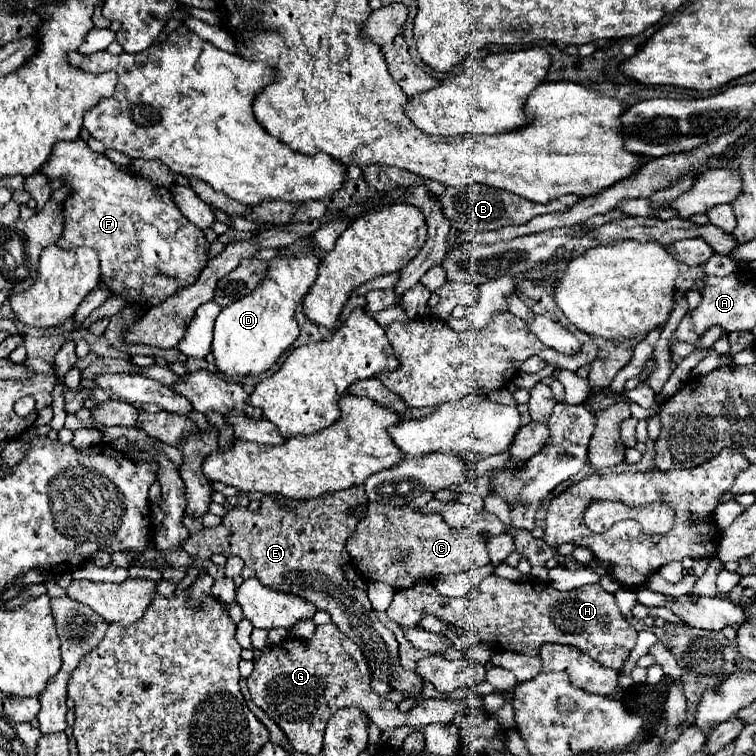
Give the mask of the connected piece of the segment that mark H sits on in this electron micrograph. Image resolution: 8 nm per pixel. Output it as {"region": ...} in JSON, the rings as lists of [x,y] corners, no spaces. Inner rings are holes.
{"region":[[[490,575],[480,585],[476,585],[468,595],[464,595],[460,599],[444,597],[432,585],[422,583],[422,585],[410,587],[410,589],[396,591],[394,601],[388,607],[386,615],[400,625],[412,627],[412,625],[420,623],[420,617],[424,611],[436,615],[442,621],[448,621],[448,623],[462,627],[464,631],[472,633],[478,641],[490,645],[494,651],[516,651],[516,653],[524,653],[524,655],[538,655],[538,651],[544,643],[562,643],[562,645],[578,647],[582,653],[590,655],[600,665],[606,665],[612,669],[622,669],[624,659],[634,649],[636,637],[638,637],[638,631],[620,613],[614,595],[604,591],[598,583],[584,585],[584,587],[572,589],[572,591],[558,591],[550,583],[544,583],[544,581],[534,583],[532,579],[526,579],[526,581],[514,583],[514,581]]]}

